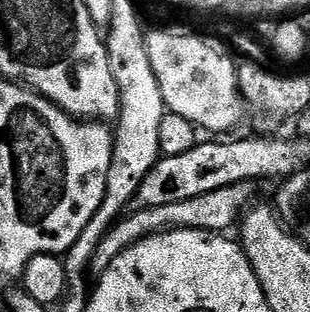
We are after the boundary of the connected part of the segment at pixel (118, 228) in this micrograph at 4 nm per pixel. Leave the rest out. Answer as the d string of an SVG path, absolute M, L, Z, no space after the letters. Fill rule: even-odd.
M240 182L231 184L227 188L215 188L215 192L203 192L203 196L195 196L195 200L183 200L179 204L159 204L159 208L133 210L128 216L113 223L109 235L95 250L91 267L92 273L99 276L103 272L107 272L111 260L115 260L115 256L119 256L119 252L127 252L127 248L131 248L131 244L152 234L159 234L162 230L206 230L212 234L229 232L232 226L234 229L238 225L239 219L246 213L250 203L254 201L254 199L252 200L253 189L255 189L254 183Z

